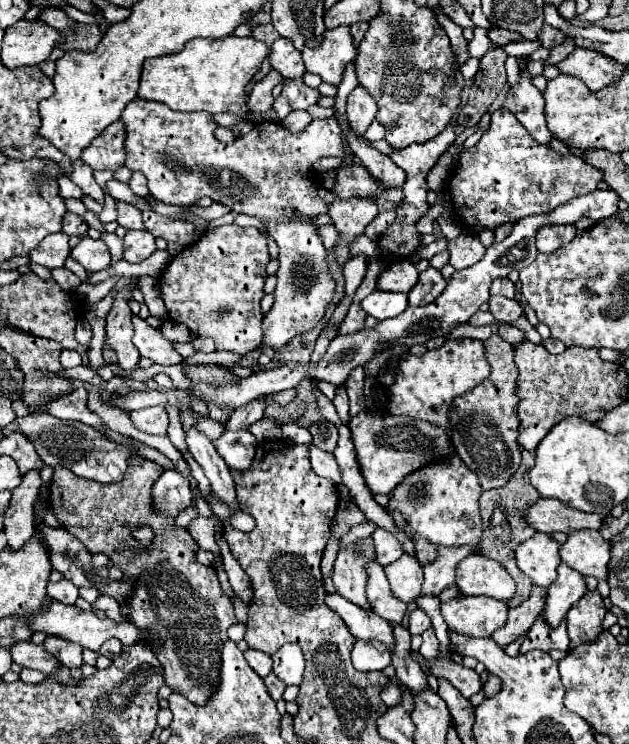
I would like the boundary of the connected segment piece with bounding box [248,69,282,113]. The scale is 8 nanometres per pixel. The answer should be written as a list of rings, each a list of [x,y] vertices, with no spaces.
[[[268,71],[266,77],[262,77],[260,81],[256,81],[256,85],[252,87],[250,91],[250,97],[248,97],[248,107],[250,111],[258,111],[258,113],[266,113],[272,109],[272,89],[282,83],[282,75],[278,75],[276,71]]]

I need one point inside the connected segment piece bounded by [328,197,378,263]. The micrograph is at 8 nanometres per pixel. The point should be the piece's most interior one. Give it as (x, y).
(350, 216)

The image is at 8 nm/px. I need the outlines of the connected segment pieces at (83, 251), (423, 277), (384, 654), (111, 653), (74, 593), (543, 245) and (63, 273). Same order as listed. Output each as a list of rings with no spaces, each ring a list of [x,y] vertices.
[[[82,237],[80,243],[72,249],[70,257],[74,257],[88,271],[100,271],[110,267],[110,251],[102,239]]]
[[[430,267],[430,269],[426,269],[426,271],[422,271],[420,273],[420,279],[418,279],[418,283],[410,289],[410,293],[408,293],[408,301],[410,301],[410,305],[426,305],[426,303],[432,303],[442,291],[444,291],[444,287],[446,287],[446,281],[444,281],[444,277],[440,275],[440,271],[438,269],[434,269],[434,267]]]
[[[356,641],[352,649],[352,665],[358,671],[382,671],[390,665],[390,651],[378,641]]]
[[[108,639],[108,641],[98,649],[98,653],[104,655],[104,657],[108,657],[108,659],[116,659],[116,657],[120,655],[120,651],[122,651],[122,645],[118,643],[118,639]]]
[[[60,581],[60,583],[48,583],[48,595],[54,601],[60,601],[64,605],[74,605],[74,601],[78,599],[78,587],[74,587],[68,581]]]
[[[544,225],[536,231],[536,249],[540,253],[554,253],[562,245],[570,243],[576,235],[574,225]]]
[[[64,267],[52,269],[50,273],[52,273],[52,279],[58,281],[58,285],[60,285],[64,291],[74,291],[74,289],[82,283],[72,271],[68,271],[68,269],[64,269]]]

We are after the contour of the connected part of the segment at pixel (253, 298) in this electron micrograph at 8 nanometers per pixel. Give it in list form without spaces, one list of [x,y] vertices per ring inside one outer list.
[[[222,225],[206,231],[196,243],[184,247],[172,263],[158,277],[158,287],[168,309],[168,317],[176,323],[188,325],[196,337],[210,337],[216,343],[216,351],[232,351],[238,355],[248,355],[262,345],[262,313],[260,299],[264,297],[266,265],[268,265],[268,245],[266,235],[256,227]]]

